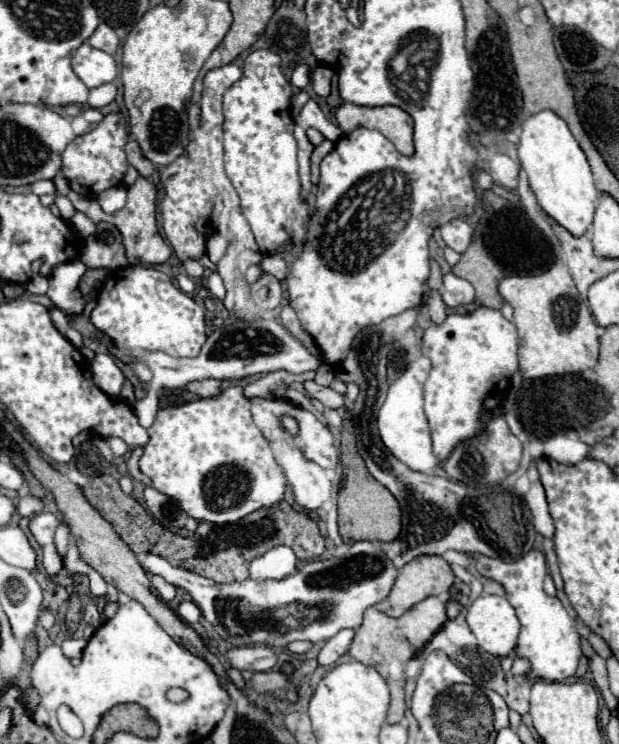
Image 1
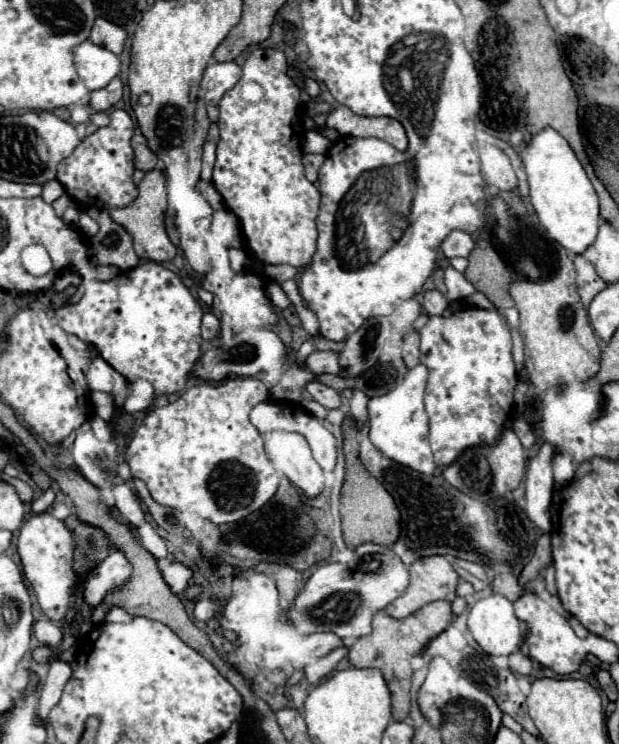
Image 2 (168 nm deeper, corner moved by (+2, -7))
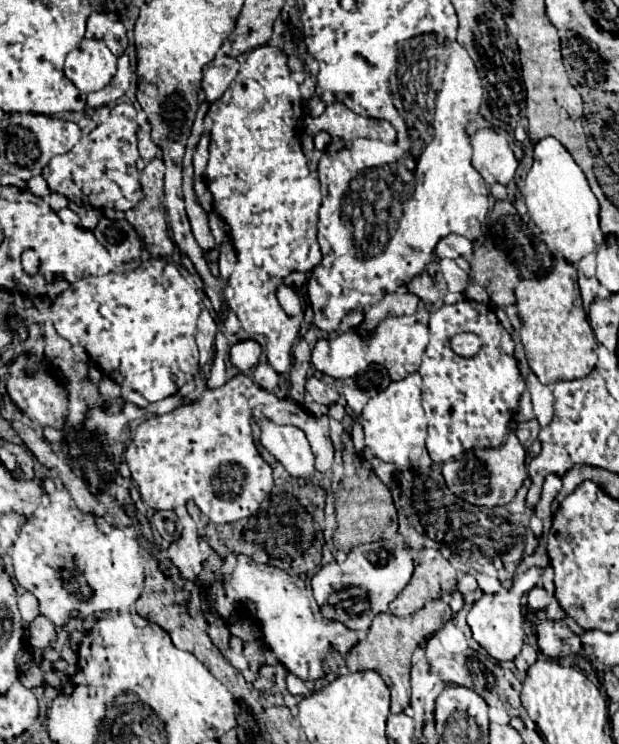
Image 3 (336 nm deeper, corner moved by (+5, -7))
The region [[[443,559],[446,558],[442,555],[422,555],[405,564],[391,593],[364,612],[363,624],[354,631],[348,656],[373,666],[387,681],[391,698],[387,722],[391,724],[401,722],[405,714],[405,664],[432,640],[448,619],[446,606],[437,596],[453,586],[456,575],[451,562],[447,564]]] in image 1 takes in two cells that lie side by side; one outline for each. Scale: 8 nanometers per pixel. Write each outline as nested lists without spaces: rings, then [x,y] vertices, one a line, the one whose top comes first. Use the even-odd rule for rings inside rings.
[[[422,555],[405,564],[400,569],[391,593],[376,605],[377,609],[387,616],[398,618],[398,616],[402,616],[404,612],[410,610],[414,604],[425,600],[428,596],[439,596],[439,594],[447,592],[453,586],[456,575],[451,562],[448,561],[447,564],[443,559],[446,558],[442,555]]]
[[[428,596],[425,600],[414,604],[402,616],[395,618],[380,612],[374,605],[364,612],[363,624],[354,631],[348,656],[357,662],[373,666],[387,681],[391,698],[387,722],[391,722],[391,724],[401,722],[403,714],[405,714],[405,664],[423,649],[432,640],[435,632],[438,632],[447,622],[448,616],[445,614],[445,608],[445,604],[437,596]]]

